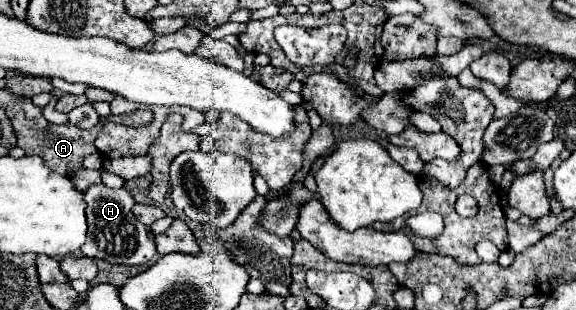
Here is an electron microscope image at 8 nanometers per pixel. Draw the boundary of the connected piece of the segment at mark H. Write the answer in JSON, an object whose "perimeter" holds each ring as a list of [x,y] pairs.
{"perimeter":[[[103,184],[91,186],[85,192],[85,202],[87,202],[87,240],[81,248],[83,256],[87,258],[101,258],[111,264],[147,264],[155,256],[155,242],[153,242],[153,232],[145,224],[139,224],[139,220],[133,216],[131,208],[135,204],[131,190],[127,188],[117,188],[111,190]]]}

